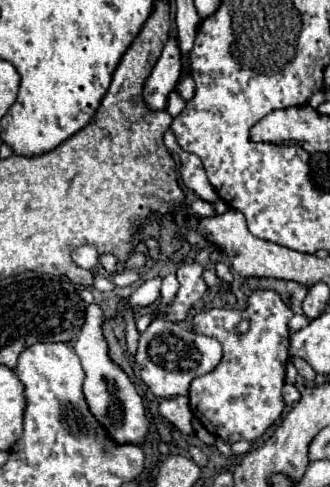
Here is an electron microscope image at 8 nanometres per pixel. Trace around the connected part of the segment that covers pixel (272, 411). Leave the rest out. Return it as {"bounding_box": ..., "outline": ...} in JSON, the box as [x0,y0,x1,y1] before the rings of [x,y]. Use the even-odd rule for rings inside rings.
{"bounding_box":[189,291,293,443],"outline":[[[255,291],[249,299],[247,309],[209,309],[209,311],[201,311],[199,315],[195,315],[193,331],[215,337],[223,345],[221,363],[211,373],[193,379],[191,389],[189,389],[189,401],[191,401],[193,415],[203,423],[203,427],[209,433],[213,433],[229,443],[237,443],[241,439],[257,441],[281,417],[281,413],[285,409],[281,389],[285,385],[285,365],[289,361],[287,321],[291,317],[293,317],[291,309],[281,301],[279,293],[275,293],[275,291]],[[245,315],[247,315],[251,327],[247,333],[239,333],[237,325],[241,323],[241,319],[245,319]]]}

